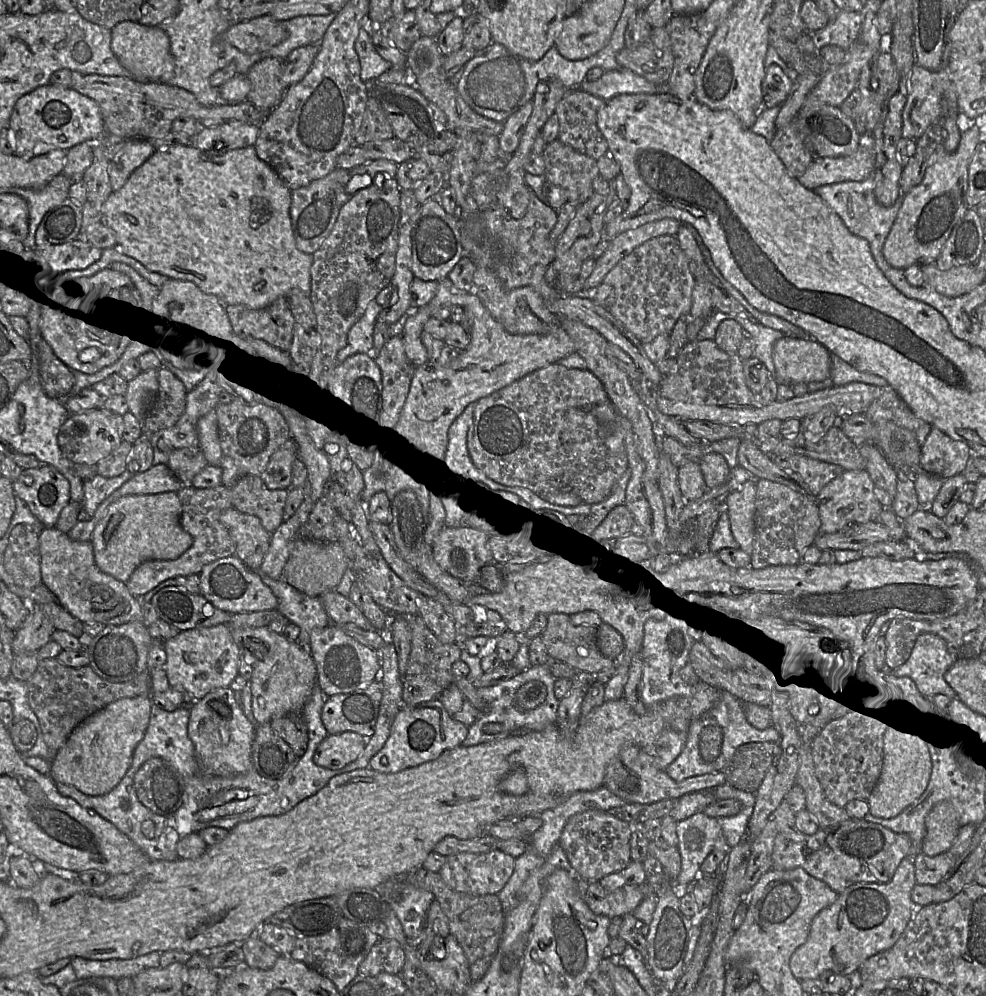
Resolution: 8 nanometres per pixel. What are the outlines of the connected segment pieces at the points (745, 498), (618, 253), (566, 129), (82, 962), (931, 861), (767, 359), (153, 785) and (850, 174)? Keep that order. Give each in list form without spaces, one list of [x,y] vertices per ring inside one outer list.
[[[756,480],[745,482],[731,492],[724,510],[729,516],[730,528],[741,550],[752,556],[755,536]]]
[[[664,218],[623,232],[612,239],[604,254],[596,260],[595,268],[587,279],[583,294],[592,294],[600,286],[605,276],[623,258],[646,241],[664,235],[676,235],[682,223],[672,218]]]
[[[569,89],[555,107],[559,119],[557,139],[595,160],[607,154],[607,141],[597,126],[598,113],[606,102],[580,89]]]
[[[151,952],[129,960],[89,960],[81,957],[72,958],[77,979],[109,977],[119,980],[123,977],[133,978],[148,968],[160,968],[159,959],[162,953]]]
[[[950,851],[936,856],[918,853],[914,858],[916,882],[937,885],[953,869],[957,859]]]
[[[728,313],[727,319],[736,320],[744,331],[751,335],[755,343],[752,357],[763,362],[770,375],[775,377],[775,366],[772,358],[773,346],[777,340],[785,335],[779,330],[763,326],[759,322],[752,322],[738,314]]]
[[[151,758],[138,769],[134,788],[139,801],[160,816],[174,815],[183,803],[184,780],[161,758]]]
[[[872,135],[860,136],[858,149],[849,156],[814,158],[798,180],[809,190],[845,181],[864,181],[874,174],[876,154]]]

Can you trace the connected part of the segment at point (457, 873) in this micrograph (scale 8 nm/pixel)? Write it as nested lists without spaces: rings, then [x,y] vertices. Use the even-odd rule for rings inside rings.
[[[498,849],[483,853],[460,852],[446,858],[439,874],[451,889],[482,896],[498,894],[512,876],[514,866],[515,858]]]

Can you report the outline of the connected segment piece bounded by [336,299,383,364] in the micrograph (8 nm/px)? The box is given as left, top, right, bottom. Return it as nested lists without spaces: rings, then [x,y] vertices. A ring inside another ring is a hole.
[[[375,299],[368,304],[363,316],[350,328],[345,347],[337,353],[338,364],[354,354],[372,355],[374,325],[382,308]]]

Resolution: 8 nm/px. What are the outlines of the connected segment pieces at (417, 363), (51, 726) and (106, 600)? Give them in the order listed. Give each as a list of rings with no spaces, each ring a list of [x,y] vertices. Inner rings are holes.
[[[447,277],[438,281],[437,292],[426,306],[408,313],[401,337],[405,354],[416,369],[396,425],[379,436],[378,455],[406,454],[410,457],[420,457],[433,464],[428,525],[424,533],[425,543],[433,547],[434,539],[445,525],[444,465],[447,455],[447,434],[452,423],[470,403],[476,403],[535,370],[557,363],[576,352],[576,349],[562,325],[543,335],[508,333],[490,315],[475,293],[457,289]],[[452,306],[460,306],[472,313],[471,339],[467,348],[449,365],[440,366],[429,361],[421,334],[425,323],[435,311]]]
[[[56,658],[40,660],[37,670],[27,681],[27,684],[28,702],[39,720],[44,741],[51,753],[51,759],[64,745],[71,732],[92,714],[123,698],[151,697],[149,670],[127,682],[112,683],[98,676],[89,665],[71,668],[63,665]]]
[[[56,527],[44,528],[39,537],[42,582],[54,593],[61,606],[83,623],[99,622],[104,626],[143,622],[143,612],[126,583],[102,572],[96,565],[90,541],[72,540]]]

